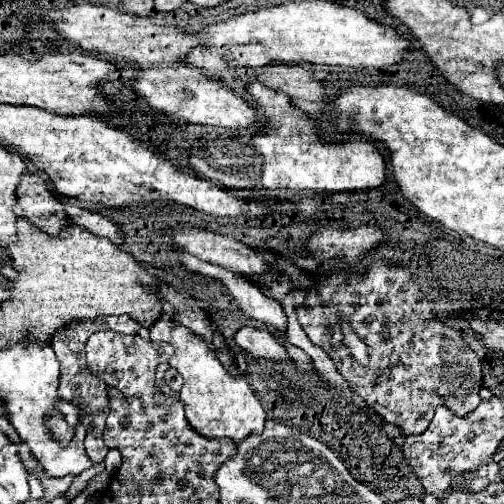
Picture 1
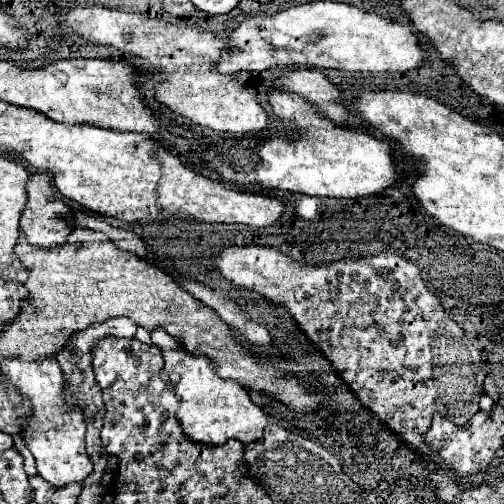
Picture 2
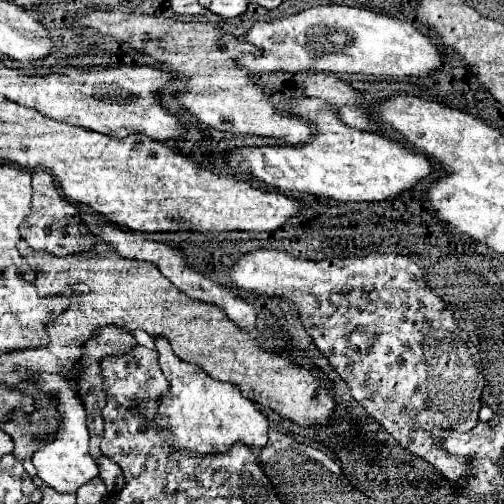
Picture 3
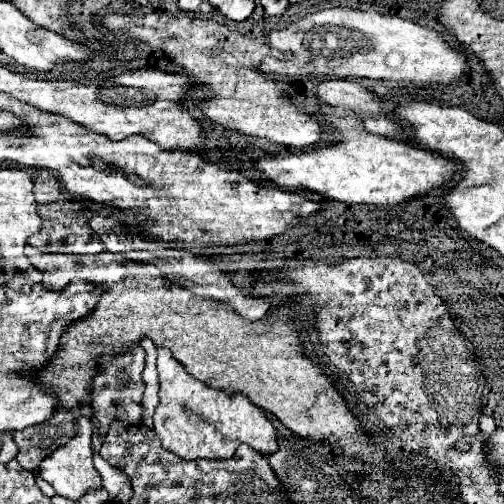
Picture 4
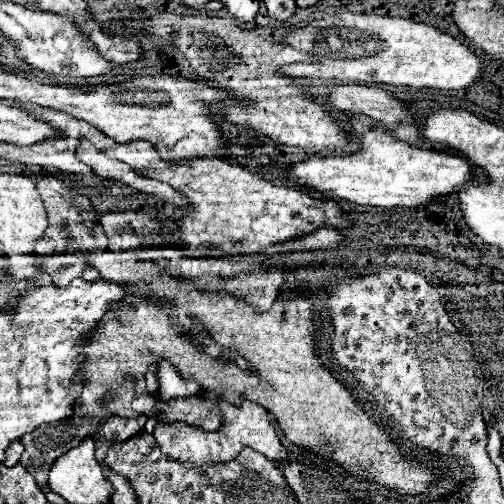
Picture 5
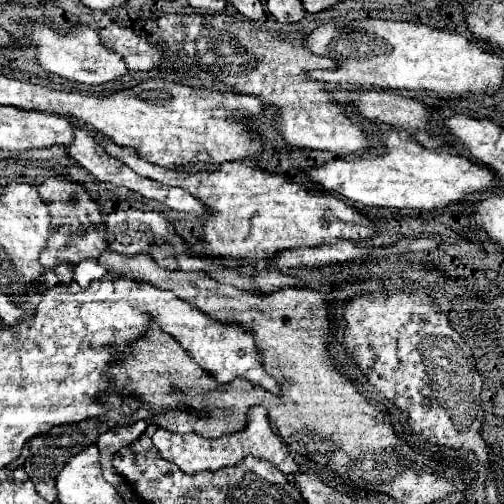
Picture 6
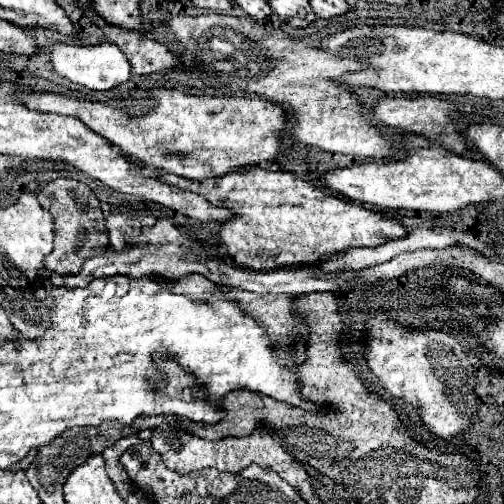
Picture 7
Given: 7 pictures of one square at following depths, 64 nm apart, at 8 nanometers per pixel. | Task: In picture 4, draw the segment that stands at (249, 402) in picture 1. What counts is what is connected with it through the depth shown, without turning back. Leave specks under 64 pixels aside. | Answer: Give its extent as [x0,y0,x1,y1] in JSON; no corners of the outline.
[154,348,278,460]

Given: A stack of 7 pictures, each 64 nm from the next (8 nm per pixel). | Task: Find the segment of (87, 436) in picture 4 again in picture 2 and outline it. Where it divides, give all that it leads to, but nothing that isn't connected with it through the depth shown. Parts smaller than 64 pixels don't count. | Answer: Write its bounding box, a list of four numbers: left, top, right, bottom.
[2,360,92,488]

